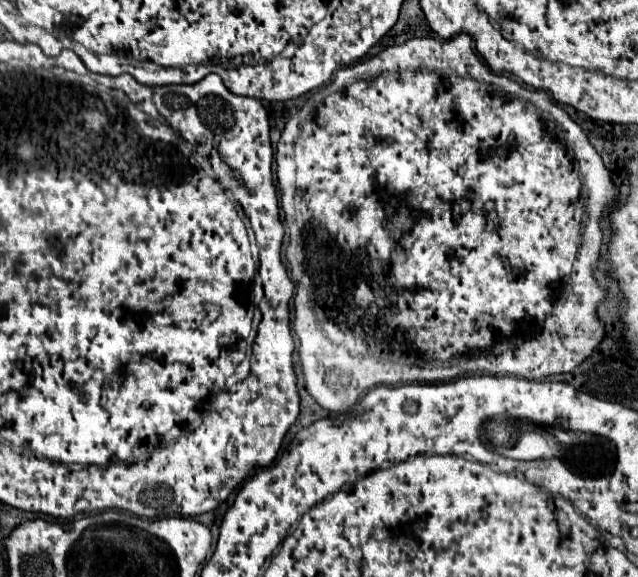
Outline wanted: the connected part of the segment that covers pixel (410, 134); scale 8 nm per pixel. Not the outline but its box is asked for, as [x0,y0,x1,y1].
[277,34,619,412]

